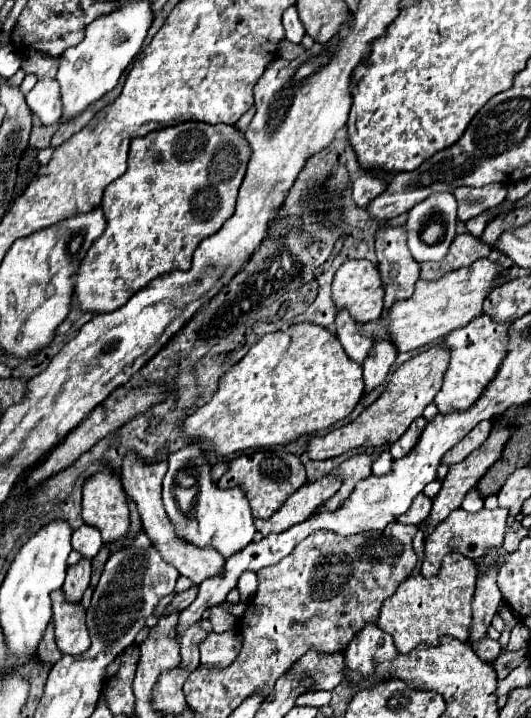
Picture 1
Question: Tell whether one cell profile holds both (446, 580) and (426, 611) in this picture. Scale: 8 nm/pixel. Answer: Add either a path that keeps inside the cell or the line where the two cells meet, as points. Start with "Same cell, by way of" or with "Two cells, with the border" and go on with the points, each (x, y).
Same cell, by way of (444, 600)

